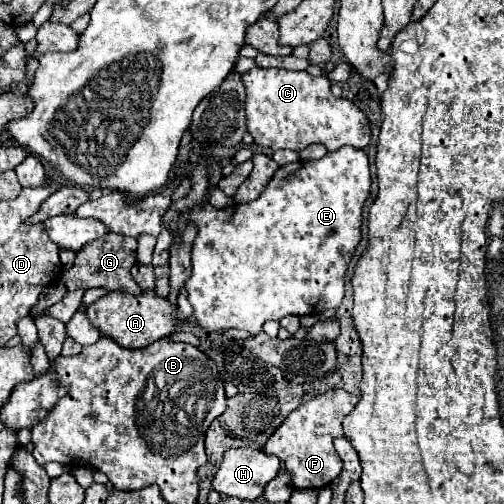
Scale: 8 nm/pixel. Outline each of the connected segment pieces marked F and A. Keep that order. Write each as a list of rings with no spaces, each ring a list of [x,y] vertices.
[[[326,391],[324,395],[318,395],[306,405],[294,409],[266,441],[262,451],[266,455],[276,455],[284,463],[294,489],[322,489],[340,475],[342,459],[334,451],[334,439],[344,437],[342,421],[356,407],[356,403],[358,397],[348,391]]]
[[[112,291],[98,299],[96,303],[86,307],[88,321],[92,327],[96,327],[104,337],[110,337],[114,343],[126,349],[142,349],[156,339],[168,337],[174,333],[176,325],[176,307],[168,303],[168,299],[160,299],[154,295],[154,291],[146,291],[140,295],[128,295],[120,291]]]

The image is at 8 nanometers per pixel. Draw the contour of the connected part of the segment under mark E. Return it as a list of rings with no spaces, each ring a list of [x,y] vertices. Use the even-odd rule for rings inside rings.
[[[340,147],[338,151],[330,151],[328,155],[324,155],[322,159],[314,161],[314,163],[290,163],[282,169],[278,169],[278,173],[270,179],[270,183],[266,185],[266,189],[262,191],[262,195],[250,203],[242,203],[242,205],[230,205],[224,209],[214,209],[210,203],[202,203],[198,207],[192,207],[188,211],[182,211],[182,215],[178,217],[178,237],[180,233],[184,233],[184,229],[188,225],[194,225],[198,229],[196,239],[192,243],[192,275],[186,281],[186,291],[188,291],[188,301],[194,307],[194,319],[208,331],[218,331],[218,329],[244,329],[250,333],[260,333],[264,321],[268,319],[276,319],[280,321],[286,315],[316,315],[324,309],[338,309],[344,297],[344,275],[346,275],[346,267],[354,255],[354,249],[360,241],[360,225],[362,225],[362,205],[366,201],[370,193],[370,169],[368,169],[368,157],[362,149],[356,147]]]

